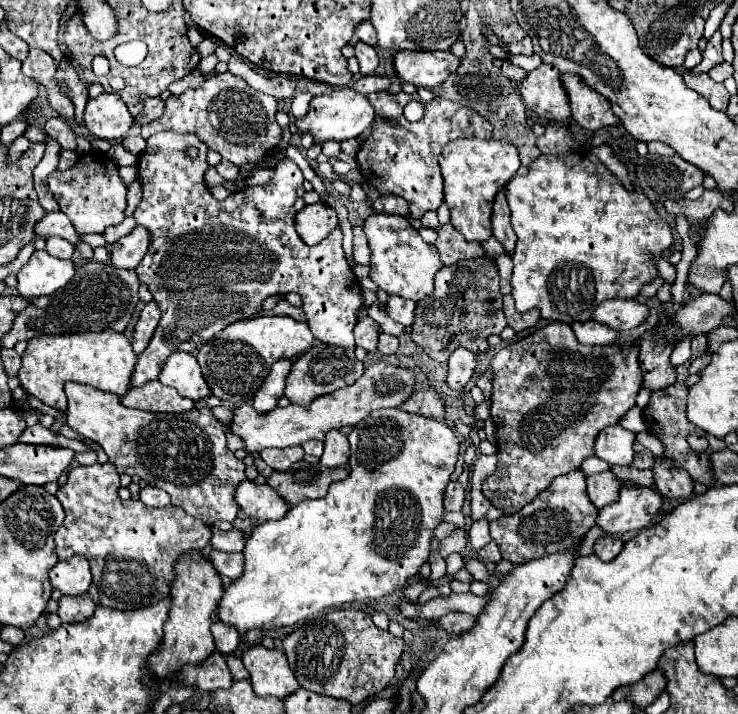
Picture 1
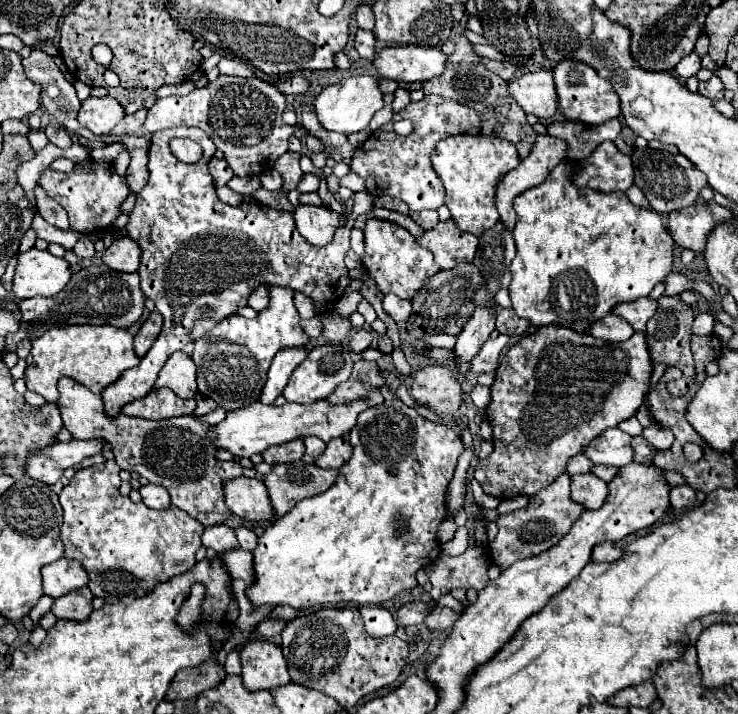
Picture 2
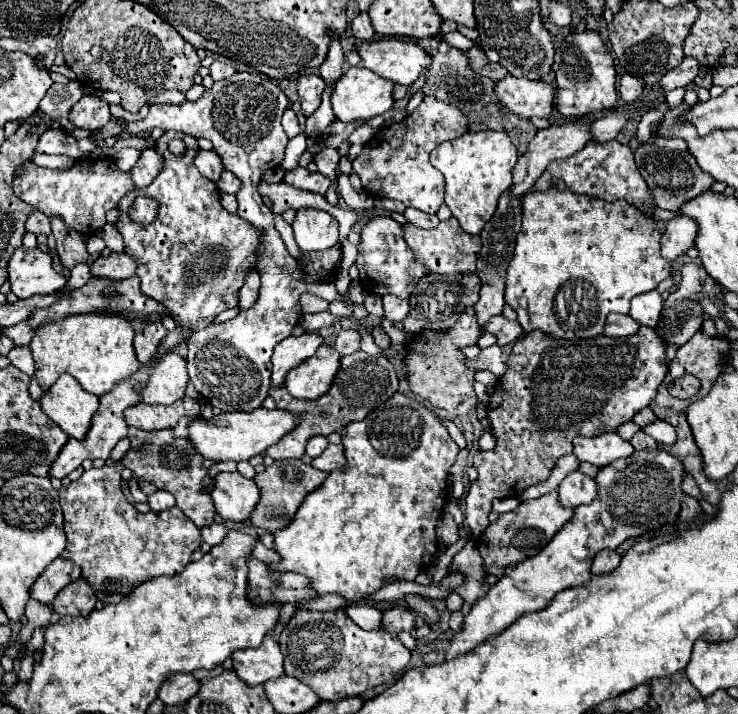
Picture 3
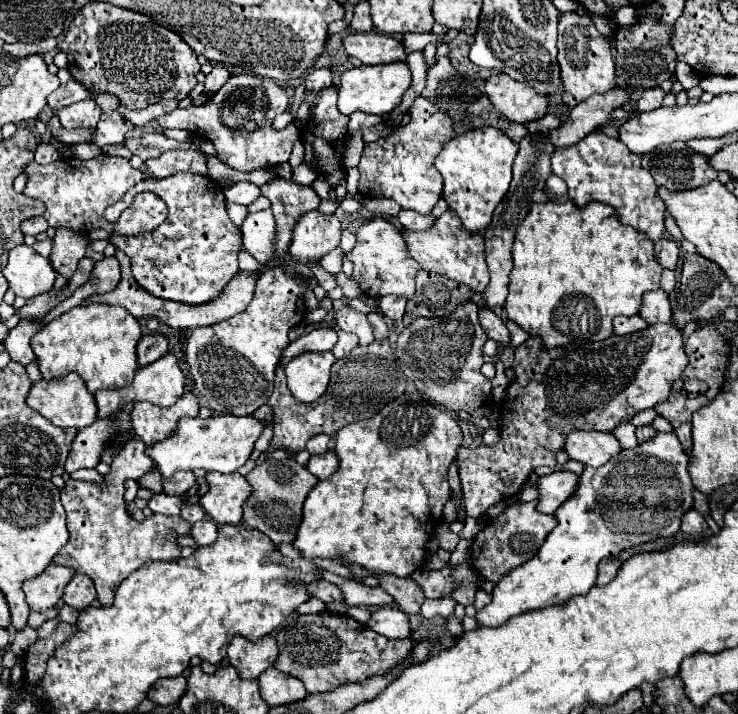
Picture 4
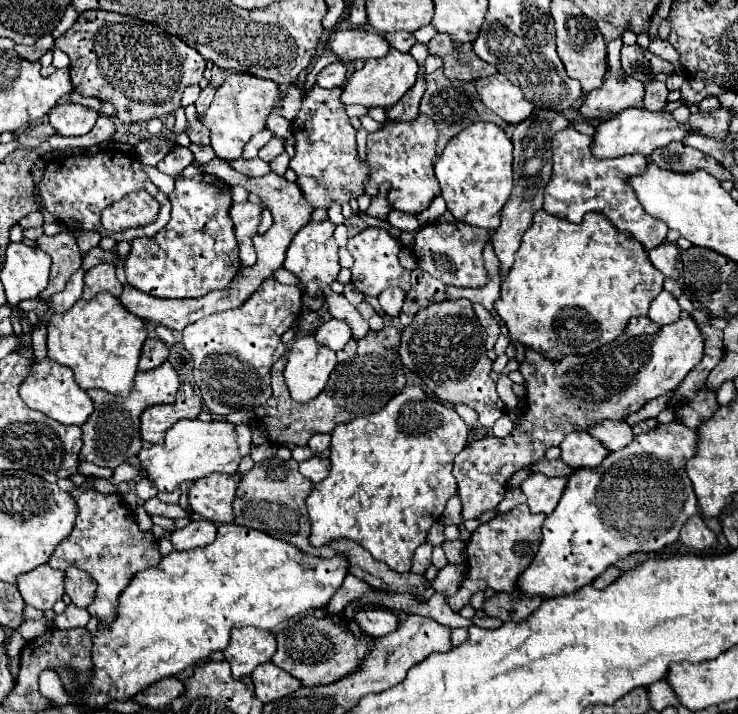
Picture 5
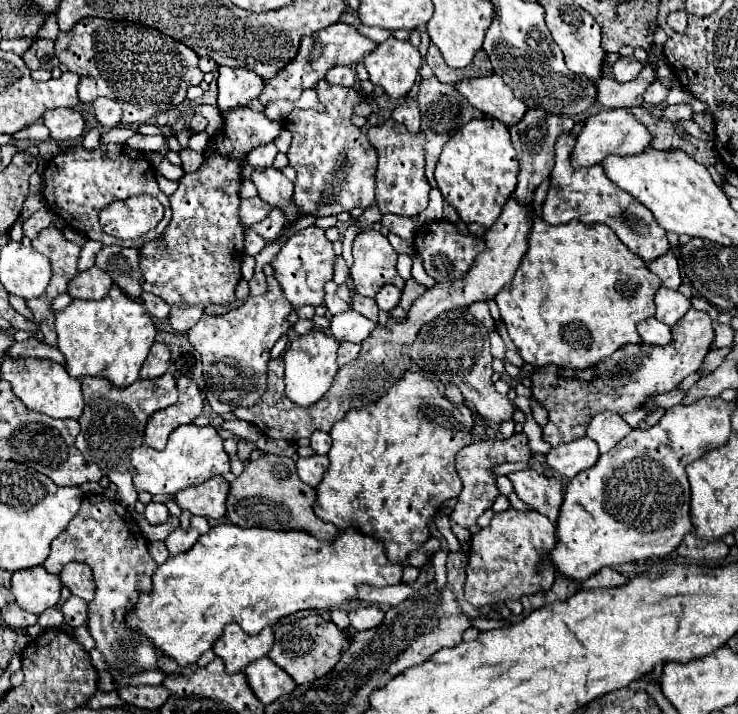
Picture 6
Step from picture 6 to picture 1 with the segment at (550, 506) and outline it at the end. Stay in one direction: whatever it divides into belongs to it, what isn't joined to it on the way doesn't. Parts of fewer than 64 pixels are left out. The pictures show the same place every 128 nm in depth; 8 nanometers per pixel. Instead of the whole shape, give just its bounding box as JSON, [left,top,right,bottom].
[586,472,620,510]

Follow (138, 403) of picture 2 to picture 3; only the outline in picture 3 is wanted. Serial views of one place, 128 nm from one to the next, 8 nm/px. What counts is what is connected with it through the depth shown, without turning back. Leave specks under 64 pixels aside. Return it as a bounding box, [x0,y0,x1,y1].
[124,398,200,432]

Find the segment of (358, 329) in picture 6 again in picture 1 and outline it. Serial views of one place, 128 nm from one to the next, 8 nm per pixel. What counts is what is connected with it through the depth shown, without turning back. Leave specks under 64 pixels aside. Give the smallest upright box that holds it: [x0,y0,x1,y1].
[252,360,292,412]

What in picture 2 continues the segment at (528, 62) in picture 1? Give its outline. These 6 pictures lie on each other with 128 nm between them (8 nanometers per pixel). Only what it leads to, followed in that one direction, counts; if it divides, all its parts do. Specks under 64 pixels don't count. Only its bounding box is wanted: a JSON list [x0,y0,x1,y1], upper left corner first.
[472,44,506,62]

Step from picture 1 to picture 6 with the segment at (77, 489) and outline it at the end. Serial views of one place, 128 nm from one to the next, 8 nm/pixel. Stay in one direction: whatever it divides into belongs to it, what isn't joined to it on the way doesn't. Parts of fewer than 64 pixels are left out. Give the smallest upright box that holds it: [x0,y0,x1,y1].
[44,496,158,678]

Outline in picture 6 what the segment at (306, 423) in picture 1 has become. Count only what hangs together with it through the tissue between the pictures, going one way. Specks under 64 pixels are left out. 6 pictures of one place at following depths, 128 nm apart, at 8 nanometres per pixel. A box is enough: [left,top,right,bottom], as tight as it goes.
[130,424,230,496]

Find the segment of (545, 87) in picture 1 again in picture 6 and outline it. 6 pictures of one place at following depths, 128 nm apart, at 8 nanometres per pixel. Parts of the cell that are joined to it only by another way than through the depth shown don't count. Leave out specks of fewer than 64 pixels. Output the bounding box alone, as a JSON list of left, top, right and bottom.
[454,74,526,126]

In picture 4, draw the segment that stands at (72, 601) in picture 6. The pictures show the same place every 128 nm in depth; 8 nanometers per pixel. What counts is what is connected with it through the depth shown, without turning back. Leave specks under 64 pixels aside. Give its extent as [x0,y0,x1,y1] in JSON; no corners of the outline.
[58,604,80,624]

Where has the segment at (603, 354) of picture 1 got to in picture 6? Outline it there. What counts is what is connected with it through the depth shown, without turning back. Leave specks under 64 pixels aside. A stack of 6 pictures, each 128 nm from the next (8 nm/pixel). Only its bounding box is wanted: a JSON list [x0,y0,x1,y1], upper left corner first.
[450,308,714,528]

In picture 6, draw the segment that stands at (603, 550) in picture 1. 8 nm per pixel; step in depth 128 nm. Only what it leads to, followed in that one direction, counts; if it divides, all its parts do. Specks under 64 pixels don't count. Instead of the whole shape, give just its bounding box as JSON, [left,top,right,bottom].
[582,568,628,590]

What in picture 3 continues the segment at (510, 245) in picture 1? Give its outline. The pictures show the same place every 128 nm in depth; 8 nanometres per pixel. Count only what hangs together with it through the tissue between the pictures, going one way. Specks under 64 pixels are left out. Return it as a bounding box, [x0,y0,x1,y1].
[512,118,592,196]

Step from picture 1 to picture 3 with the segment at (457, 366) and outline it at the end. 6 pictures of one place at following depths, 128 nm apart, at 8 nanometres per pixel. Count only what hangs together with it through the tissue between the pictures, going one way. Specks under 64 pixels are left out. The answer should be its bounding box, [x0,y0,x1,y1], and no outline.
[474,188,524,324]

